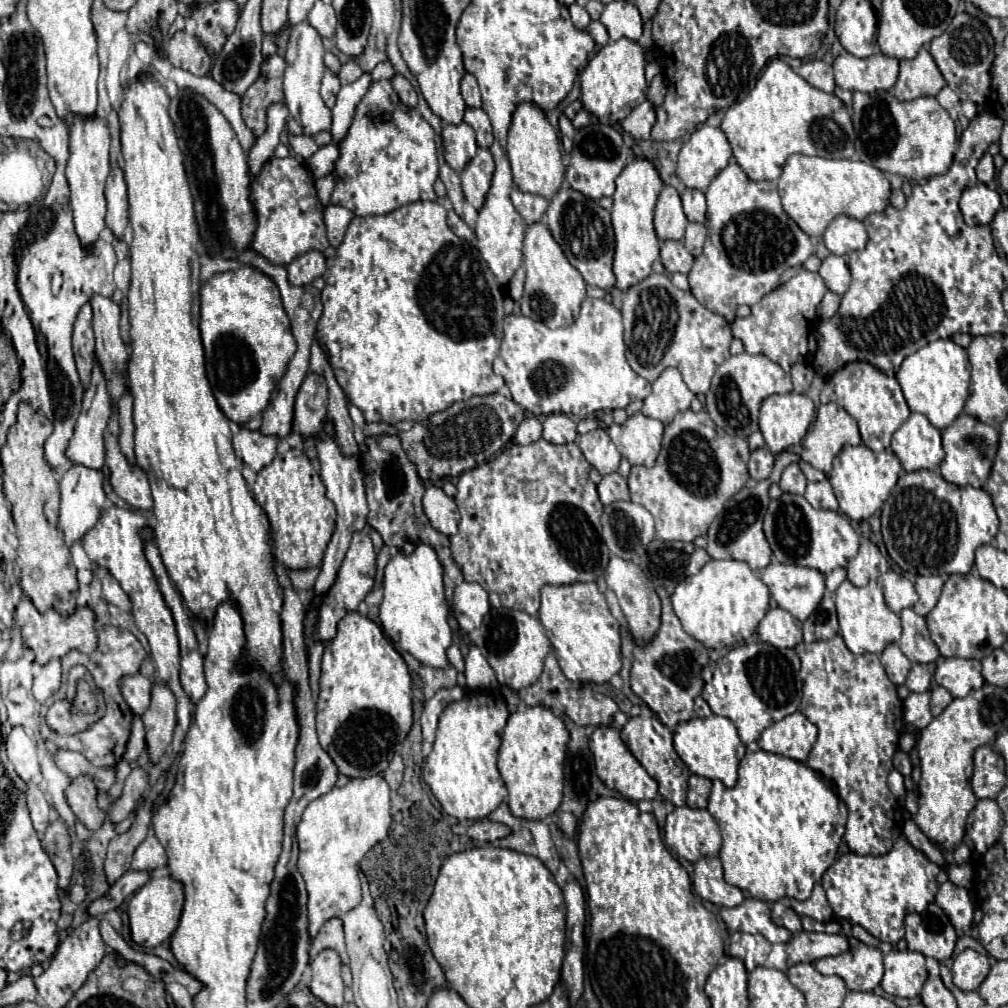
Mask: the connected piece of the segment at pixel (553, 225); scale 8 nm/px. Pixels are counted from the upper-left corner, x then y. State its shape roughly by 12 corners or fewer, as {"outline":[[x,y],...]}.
{"outline":[[562,187],[544,223],[592,287],[610,289],[614,231],[598,201]]}

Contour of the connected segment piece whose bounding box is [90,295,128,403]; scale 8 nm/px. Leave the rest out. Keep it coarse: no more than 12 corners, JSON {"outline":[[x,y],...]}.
{"outline":[[94,295],[96,355],[112,403],[126,391],[120,307]]}

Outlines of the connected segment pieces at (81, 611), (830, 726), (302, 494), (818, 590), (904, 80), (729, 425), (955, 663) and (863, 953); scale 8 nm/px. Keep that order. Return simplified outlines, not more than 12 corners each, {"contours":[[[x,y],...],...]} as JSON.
{"contours":[[[24,597],[16,627],[38,665],[68,651],[94,653],[94,613],[38,613]],[[796,645],[806,765],[846,803],[844,839],[886,855],[904,725],[878,655]],[[302,449],[254,483],[276,561],[320,567],[336,511]],[[770,563],[760,579],[800,621],[824,595],[814,569]],[[928,49],[900,61],[898,101],[934,97],[946,85]],[[732,355],[716,369],[706,411],[748,439],[768,395],[792,391],[764,355]],[[942,659],[934,679],[952,697],[984,685],[978,659]],[[850,937],[848,953],[814,963],[822,975],[838,975],[850,991],[872,991],[884,973],[882,951]]]}

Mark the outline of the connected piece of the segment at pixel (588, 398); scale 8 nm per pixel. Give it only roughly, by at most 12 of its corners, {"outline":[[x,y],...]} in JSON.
{"outline":[[586,297],[560,329],[504,319],[494,359],[534,415],[626,409],[650,383],[622,315]]}

